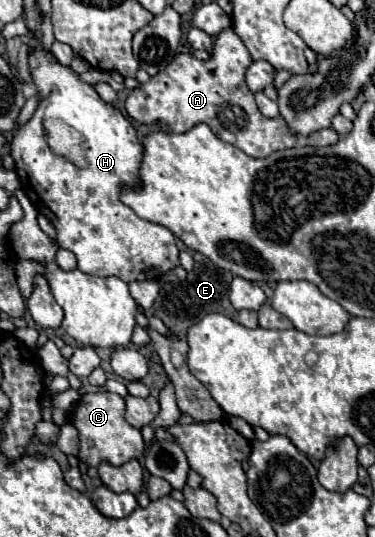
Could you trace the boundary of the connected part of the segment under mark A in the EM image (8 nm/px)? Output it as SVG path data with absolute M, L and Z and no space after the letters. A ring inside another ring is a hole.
M229 27L217 35L207 61L191 53L179 53L163 73L157 73L145 85L131 91L131 97L125 101L127 113L139 123L161 123L171 133L185 133L199 123L207 123L219 139L239 147L251 157L267 157L273 151L295 147L297 133L287 121L281 115L265 117L259 111L245 83L245 73L251 63L253 59L247 47Z

